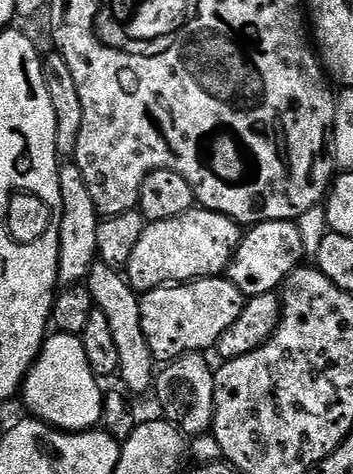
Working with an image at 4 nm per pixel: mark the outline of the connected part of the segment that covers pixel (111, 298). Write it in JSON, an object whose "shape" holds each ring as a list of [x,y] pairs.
{"shape":[[[95,263],[84,282],[86,290],[92,295],[95,306],[108,319],[112,339],[116,342],[116,352],[120,355],[117,376],[127,385],[131,394],[150,393],[155,384],[156,362],[144,339],[144,327],[140,323],[140,297],[115,266]]]}

